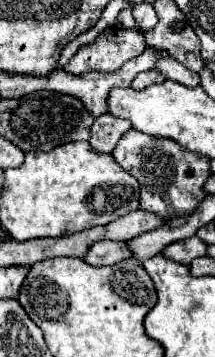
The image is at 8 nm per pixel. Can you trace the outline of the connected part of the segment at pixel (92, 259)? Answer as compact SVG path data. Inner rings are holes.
M112 240L94 242L84 254L84 262L92 266L108 266L108 264L116 264L126 258L130 258L130 252L126 250L124 242L112 242Z

